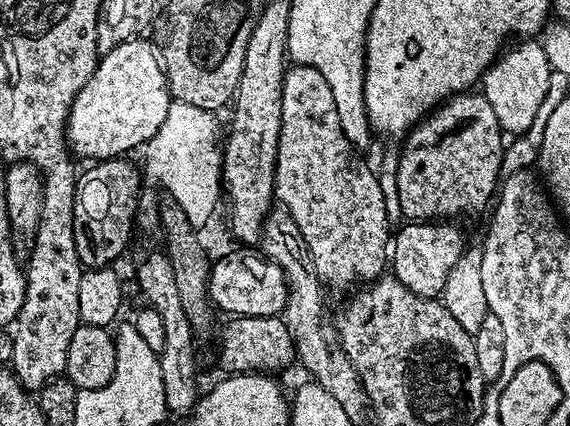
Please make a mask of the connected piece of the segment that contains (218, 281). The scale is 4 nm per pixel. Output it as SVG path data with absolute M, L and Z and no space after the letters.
M236 249L212 263L208 293L213 304L225 311L225 316L270 317L279 316L288 300L288 282L278 264L265 259L252 249Z

